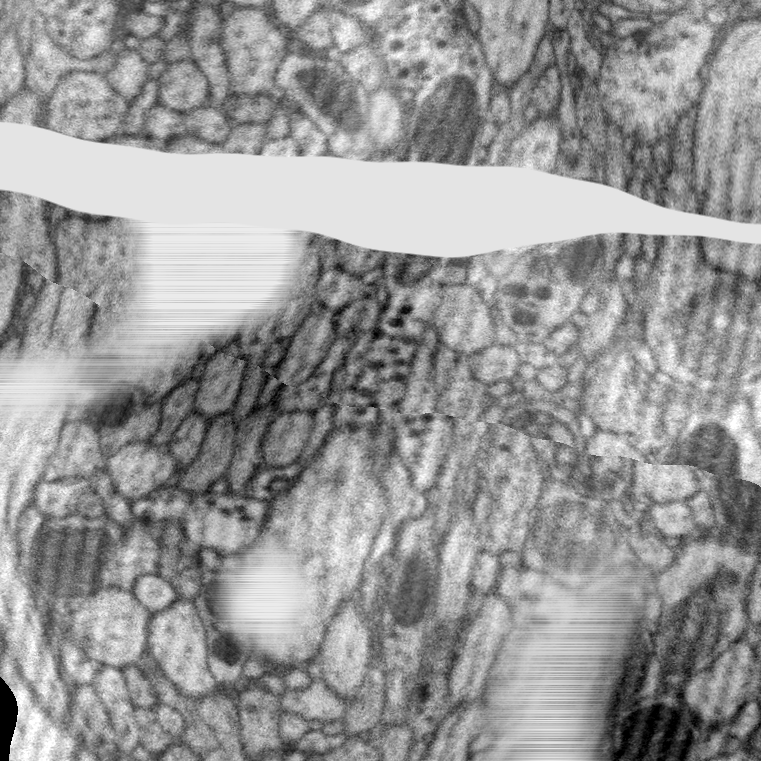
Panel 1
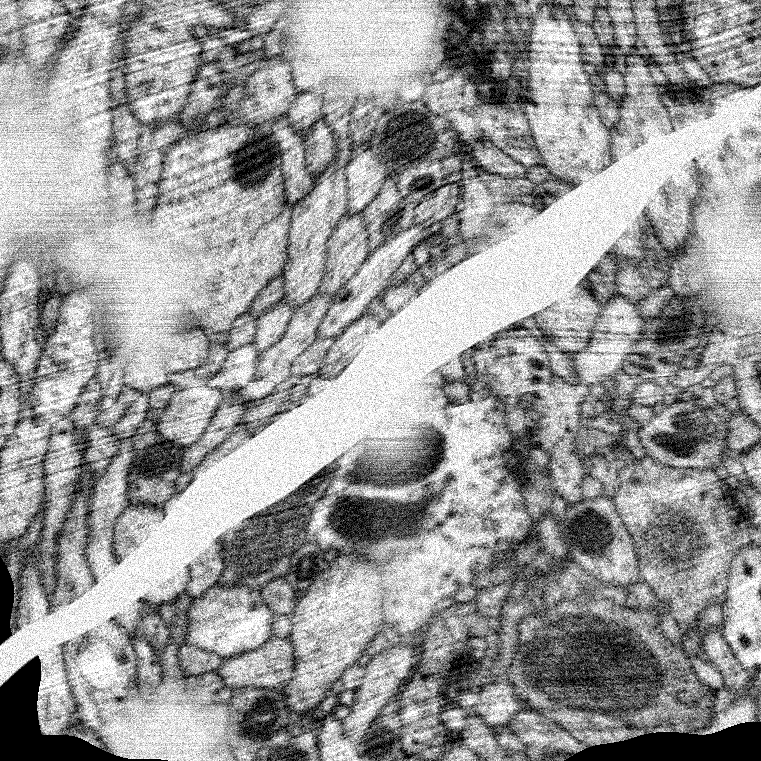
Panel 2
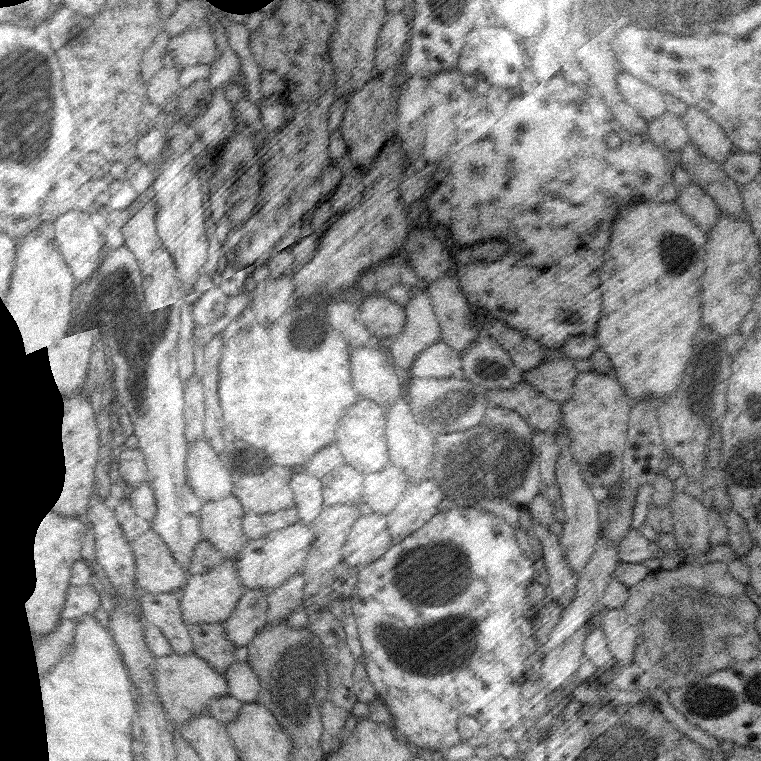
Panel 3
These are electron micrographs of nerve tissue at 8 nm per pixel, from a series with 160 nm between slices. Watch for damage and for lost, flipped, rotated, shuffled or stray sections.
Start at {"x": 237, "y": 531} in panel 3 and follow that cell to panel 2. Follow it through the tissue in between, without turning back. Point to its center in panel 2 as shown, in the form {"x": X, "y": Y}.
{"x": 146, "y": 372}

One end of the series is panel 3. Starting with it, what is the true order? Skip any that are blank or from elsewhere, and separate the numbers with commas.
3, 2, 1

